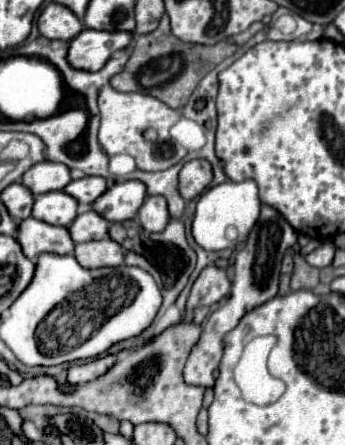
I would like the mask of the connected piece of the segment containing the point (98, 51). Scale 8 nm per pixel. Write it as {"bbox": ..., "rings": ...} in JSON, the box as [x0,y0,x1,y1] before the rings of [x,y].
{"bbox":[69,30,133,70],"rings":[[[83,30],[71,40],[69,64],[79,70],[101,70],[113,52],[123,50],[131,44],[133,32],[103,32]]]}

